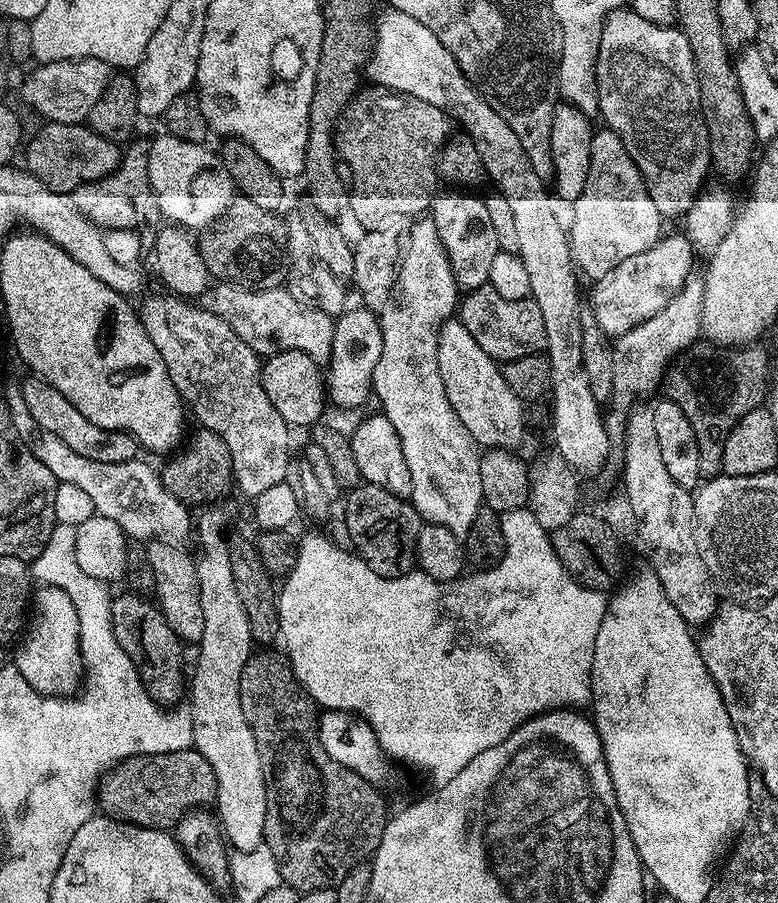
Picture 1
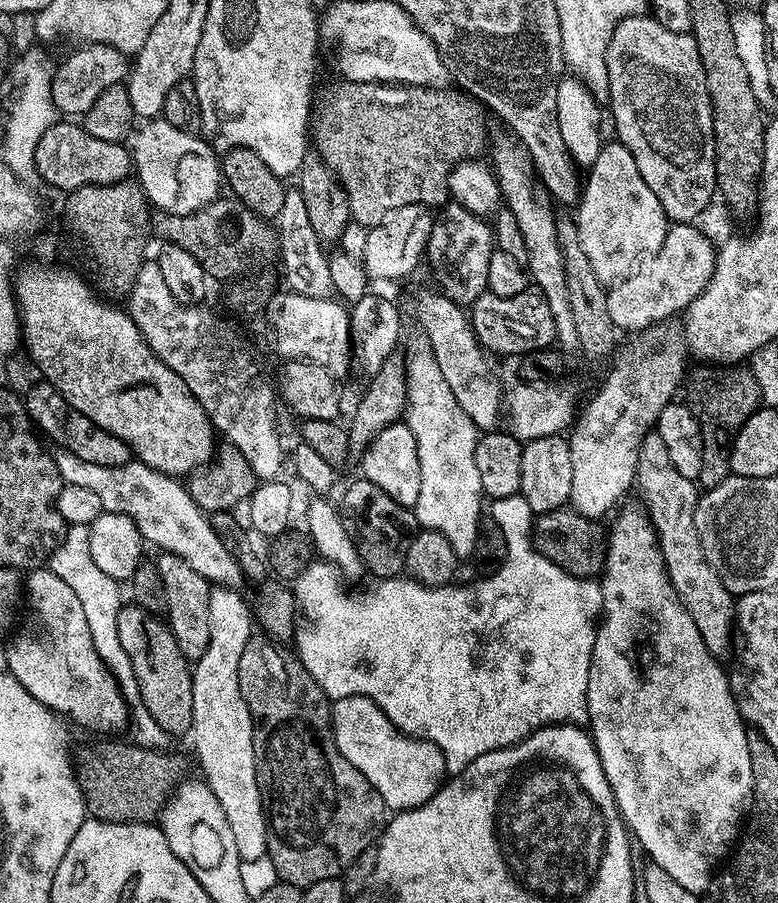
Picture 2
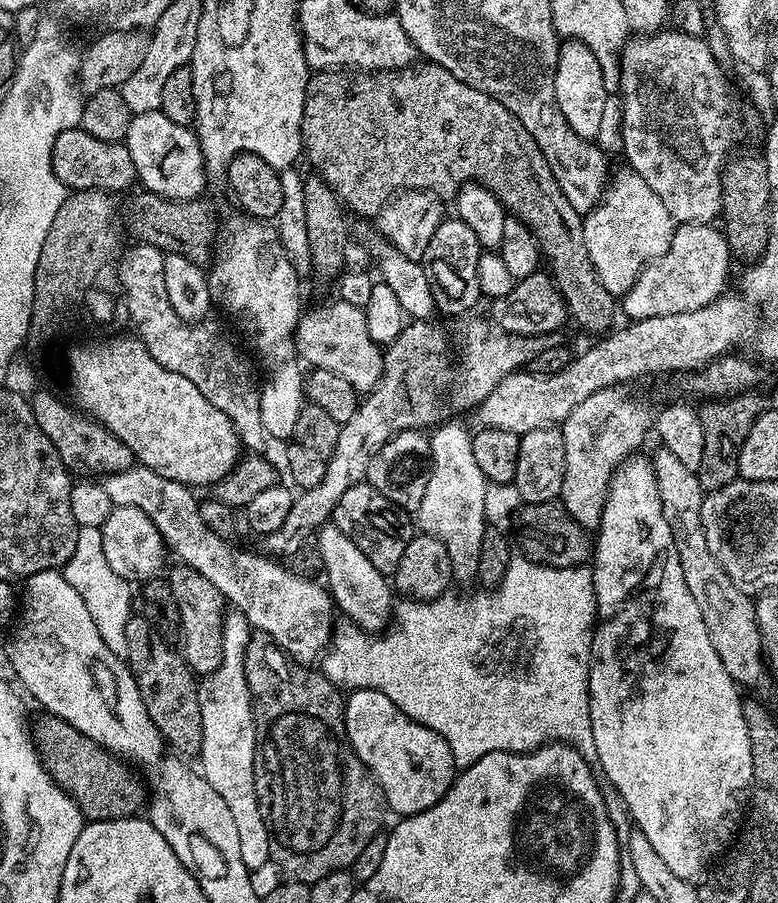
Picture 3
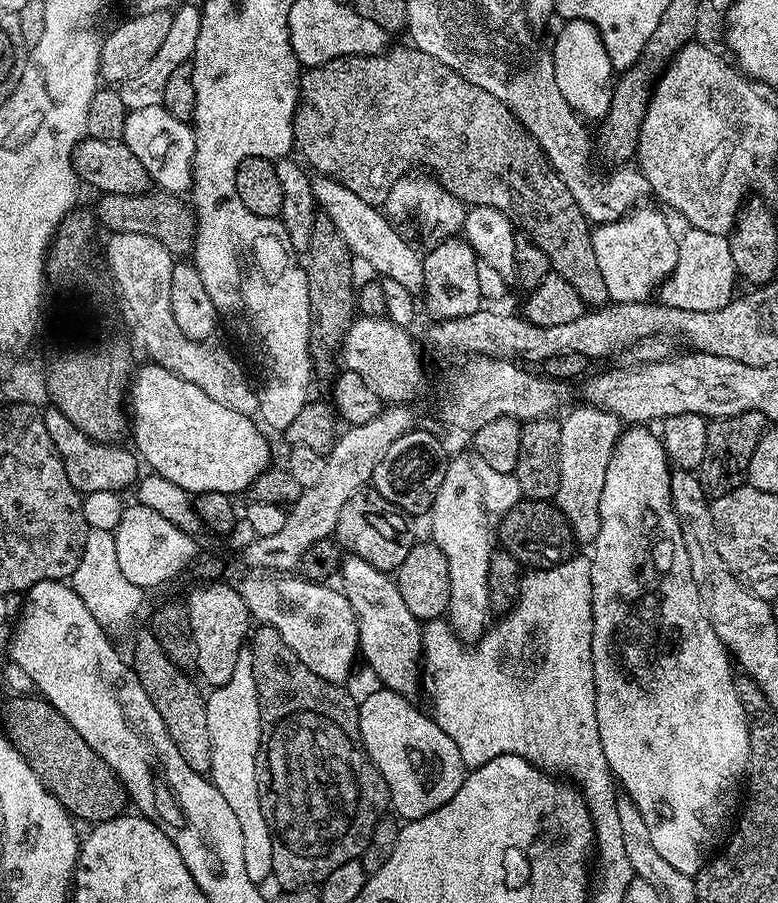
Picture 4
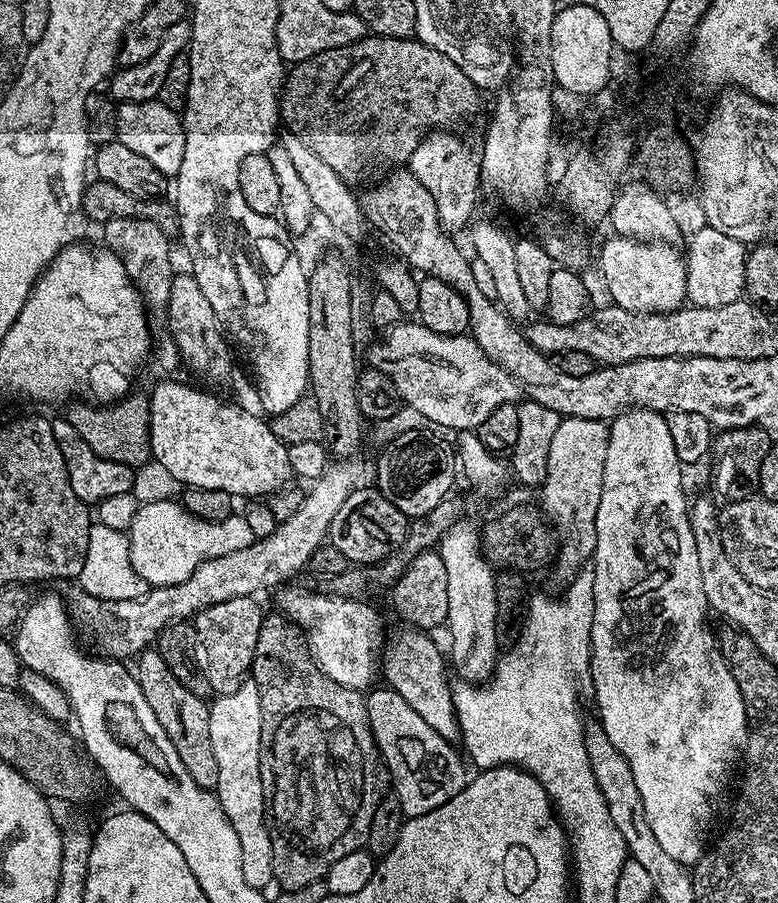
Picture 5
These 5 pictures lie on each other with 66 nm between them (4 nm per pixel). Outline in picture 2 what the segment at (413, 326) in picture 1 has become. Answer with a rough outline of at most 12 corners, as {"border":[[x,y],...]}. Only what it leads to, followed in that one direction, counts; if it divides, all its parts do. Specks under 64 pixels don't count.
{"border":[[429,343],[407,353],[417,525],[471,557],[480,529],[477,426]]}

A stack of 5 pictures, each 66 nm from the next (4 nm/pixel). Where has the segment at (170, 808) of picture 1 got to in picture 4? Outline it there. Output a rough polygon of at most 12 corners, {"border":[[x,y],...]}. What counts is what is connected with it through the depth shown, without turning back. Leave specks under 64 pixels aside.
{"border":[[13,695],[3,731],[69,816],[121,815],[114,770],[39,695]]}

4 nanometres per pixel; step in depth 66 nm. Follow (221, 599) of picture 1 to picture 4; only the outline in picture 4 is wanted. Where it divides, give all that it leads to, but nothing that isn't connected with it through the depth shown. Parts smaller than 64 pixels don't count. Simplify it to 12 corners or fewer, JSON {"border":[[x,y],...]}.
{"border":[[252,657],[207,693],[210,779],[238,818],[250,882],[272,875],[258,798]]}

